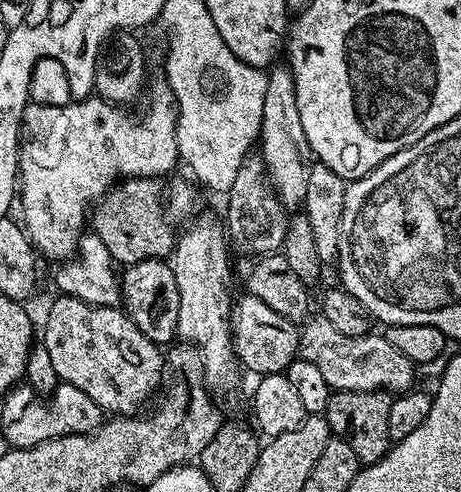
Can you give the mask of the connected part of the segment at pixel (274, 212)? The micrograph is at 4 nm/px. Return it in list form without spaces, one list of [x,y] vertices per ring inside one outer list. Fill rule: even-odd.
[[[250,155],[243,159],[235,183],[231,183],[225,205],[224,224],[232,244],[247,249],[252,255],[276,253],[284,246],[290,214],[286,206],[277,200],[260,156]],[[237,244],[237,245],[236,245]]]

